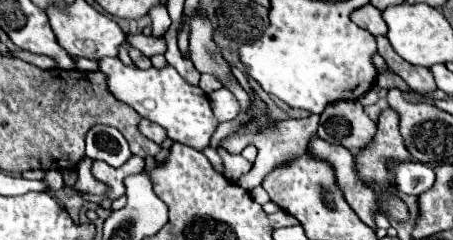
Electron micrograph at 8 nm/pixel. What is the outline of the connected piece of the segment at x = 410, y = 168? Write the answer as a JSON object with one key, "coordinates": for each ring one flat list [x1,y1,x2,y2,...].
{"coordinates":[[418,161,394,165,394,173,396,173,398,191,402,191,406,195,420,195,420,193,428,191,436,179,434,171]]}

